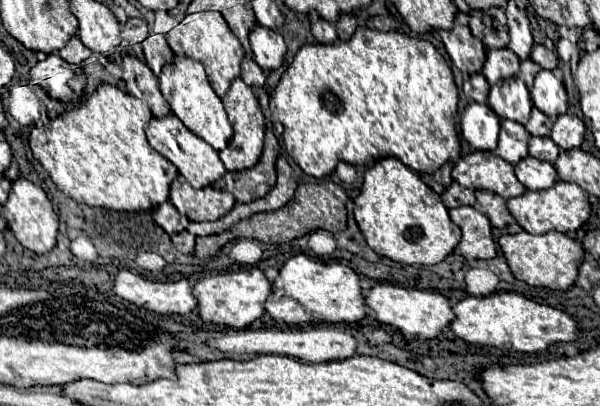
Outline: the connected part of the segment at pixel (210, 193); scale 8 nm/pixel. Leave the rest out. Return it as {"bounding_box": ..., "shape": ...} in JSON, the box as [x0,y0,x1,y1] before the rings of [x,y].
{"bounding_box":[170,177,236,221],"shape":[[[182,177],[172,181],[170,201],[190,221],[216,221],[236,205],[236,199],[230,195],[230,191],[212,187],[196,191]]]}

